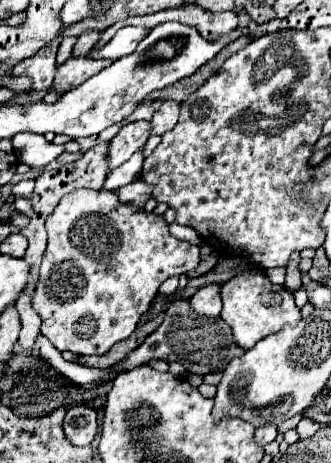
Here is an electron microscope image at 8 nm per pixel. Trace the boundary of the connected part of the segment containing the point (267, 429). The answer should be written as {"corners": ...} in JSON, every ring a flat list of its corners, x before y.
{"corners":[[275,424,261,426,261,428,257,428,257,432,255,432,255,440,257,440,257,444,261,444,261,446,273,442,275,438,277,438,277,426,275,426]]}

